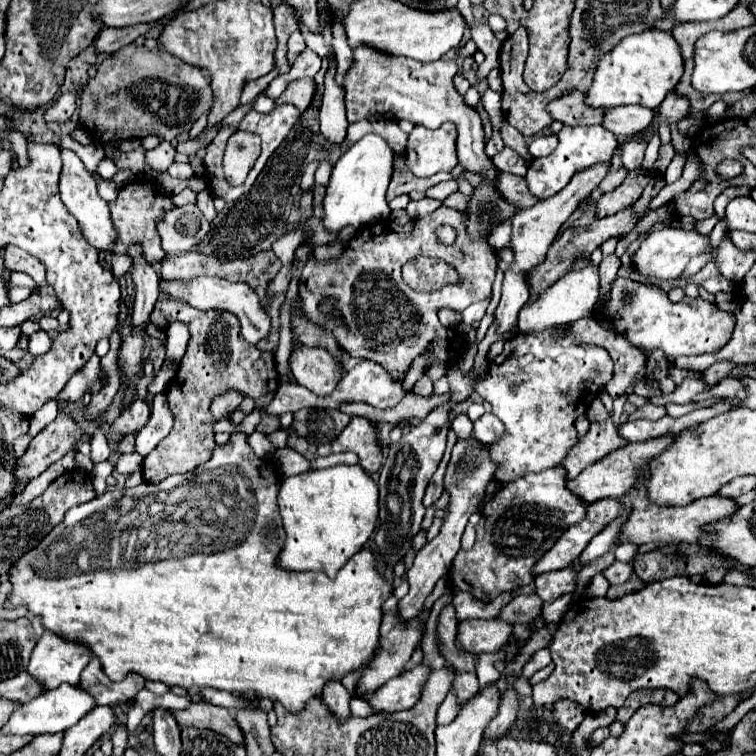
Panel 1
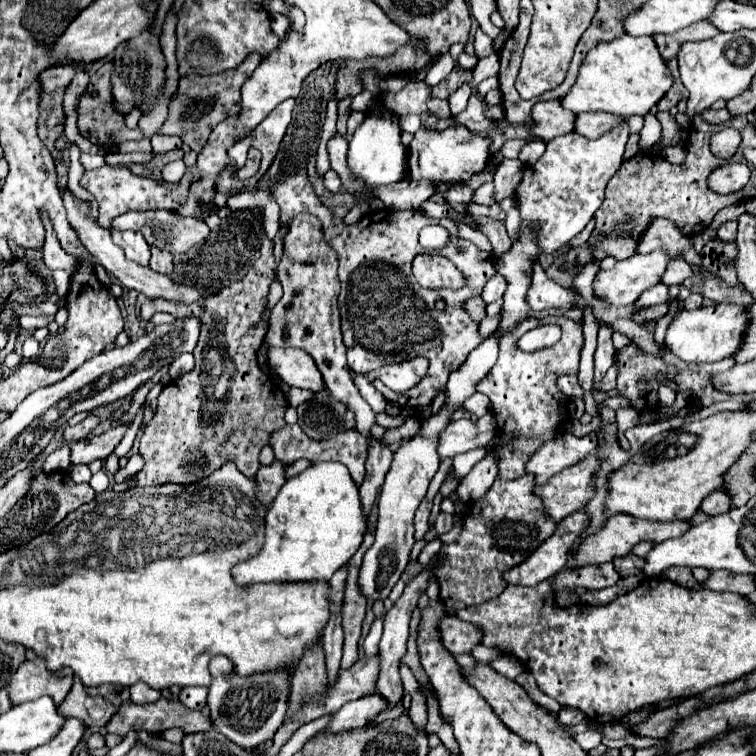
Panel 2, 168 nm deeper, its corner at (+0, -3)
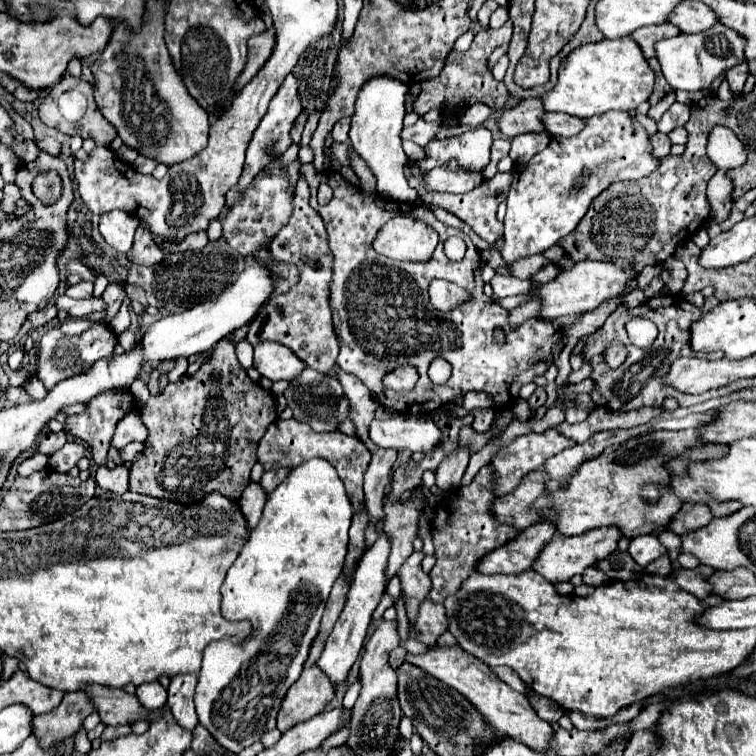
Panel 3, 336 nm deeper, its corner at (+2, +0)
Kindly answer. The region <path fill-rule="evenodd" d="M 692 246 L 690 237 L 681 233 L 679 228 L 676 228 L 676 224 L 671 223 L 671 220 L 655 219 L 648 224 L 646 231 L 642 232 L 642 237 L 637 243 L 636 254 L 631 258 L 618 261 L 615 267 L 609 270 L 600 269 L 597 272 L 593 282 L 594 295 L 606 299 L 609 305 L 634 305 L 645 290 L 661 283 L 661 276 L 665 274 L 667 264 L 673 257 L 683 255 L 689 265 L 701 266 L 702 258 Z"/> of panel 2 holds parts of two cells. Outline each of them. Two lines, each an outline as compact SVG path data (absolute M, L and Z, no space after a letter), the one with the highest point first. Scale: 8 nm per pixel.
M660 218L650 222L646 231L642 232L642 237L637 243L636 253L649 254L658 250L666 251L672 257L683 255L689 265L700 267L702 258L692 246L690 237L681 233L675 223Z
M653 251L649 254L634 254L631 258L618 261L609 270L600 269L593 282L594 295L606 299L608 304L615 306L634 305L635 301L649 288L661 283L661 276L665 274L667 264L673 257L666 251Z

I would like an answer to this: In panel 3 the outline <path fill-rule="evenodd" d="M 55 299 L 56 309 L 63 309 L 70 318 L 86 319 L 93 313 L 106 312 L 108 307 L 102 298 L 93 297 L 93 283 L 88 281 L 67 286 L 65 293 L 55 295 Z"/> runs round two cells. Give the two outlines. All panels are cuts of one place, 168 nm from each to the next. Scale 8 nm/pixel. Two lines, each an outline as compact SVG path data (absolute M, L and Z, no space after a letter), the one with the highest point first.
M81 281L78 284L69 285L64 294L74 299L88 299L93 297L93 283Z
M65 294L55 295L56 309L64 310L69 314L70 318L84 318L93 315L93 313L106 312L108 305L102 298L89 297L88 299L74 299L67 297Z

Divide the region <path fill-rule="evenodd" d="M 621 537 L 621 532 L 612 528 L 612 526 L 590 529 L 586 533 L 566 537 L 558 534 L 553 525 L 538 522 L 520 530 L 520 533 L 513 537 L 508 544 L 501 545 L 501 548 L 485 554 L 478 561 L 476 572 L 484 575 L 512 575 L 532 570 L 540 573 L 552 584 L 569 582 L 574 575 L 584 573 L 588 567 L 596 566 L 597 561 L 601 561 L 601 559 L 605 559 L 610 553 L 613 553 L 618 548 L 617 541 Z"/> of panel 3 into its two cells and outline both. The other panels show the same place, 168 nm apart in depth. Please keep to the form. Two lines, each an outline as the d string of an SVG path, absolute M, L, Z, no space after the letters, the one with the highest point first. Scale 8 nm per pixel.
M538 522L530 527L520 530L517 536L513 537L508 544L501 545L501 548L494 549L493 552L485 554L476 565L476 572L484 575L495 574L518 574L524 573L524 571L531 570L531 566L537 559L541 549L545 544L557 534L553 525L546 522Z
M612 526L590 529L586 533L572 535L572 537L561 536L557 533L541 549L533 566L531 566L531 570L540 573L552 584L569 582L574 575L584 573L588 567L596 566L597 561L601 561L601 559L605 559L610 553L613 553L618 548L617 541L621 537L621 532L612 528Z

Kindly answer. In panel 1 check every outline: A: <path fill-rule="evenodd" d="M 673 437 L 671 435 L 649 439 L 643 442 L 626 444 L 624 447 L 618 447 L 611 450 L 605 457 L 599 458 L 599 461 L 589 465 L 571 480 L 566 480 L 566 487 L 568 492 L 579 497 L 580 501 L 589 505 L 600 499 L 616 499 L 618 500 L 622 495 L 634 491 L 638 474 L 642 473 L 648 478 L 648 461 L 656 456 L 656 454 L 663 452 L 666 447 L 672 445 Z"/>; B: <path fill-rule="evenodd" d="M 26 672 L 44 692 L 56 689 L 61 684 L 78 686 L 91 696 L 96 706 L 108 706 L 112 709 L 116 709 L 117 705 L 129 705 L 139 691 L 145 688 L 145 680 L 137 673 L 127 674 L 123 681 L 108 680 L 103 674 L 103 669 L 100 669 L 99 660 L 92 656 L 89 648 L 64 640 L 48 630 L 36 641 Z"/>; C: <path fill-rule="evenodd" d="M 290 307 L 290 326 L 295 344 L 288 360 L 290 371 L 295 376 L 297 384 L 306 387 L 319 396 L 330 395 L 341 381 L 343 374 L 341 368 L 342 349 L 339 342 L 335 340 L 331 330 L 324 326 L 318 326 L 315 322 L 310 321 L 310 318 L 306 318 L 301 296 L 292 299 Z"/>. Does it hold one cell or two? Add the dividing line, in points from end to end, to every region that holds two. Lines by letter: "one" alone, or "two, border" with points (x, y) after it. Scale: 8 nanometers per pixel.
A: one
B: two, border (92, 656), (79, 674), (78, 685)
C: two, border (295, 345), (324, 348), (340, 365)

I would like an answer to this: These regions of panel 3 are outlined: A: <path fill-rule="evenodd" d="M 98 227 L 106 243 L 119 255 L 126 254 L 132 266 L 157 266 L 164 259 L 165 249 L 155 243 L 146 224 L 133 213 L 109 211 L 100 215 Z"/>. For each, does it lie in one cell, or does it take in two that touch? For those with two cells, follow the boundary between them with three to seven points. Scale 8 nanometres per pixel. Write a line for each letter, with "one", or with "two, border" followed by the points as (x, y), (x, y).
A: two, border (141, 223), (136, 227), (133, 233), (132, 245), (126, 253)

